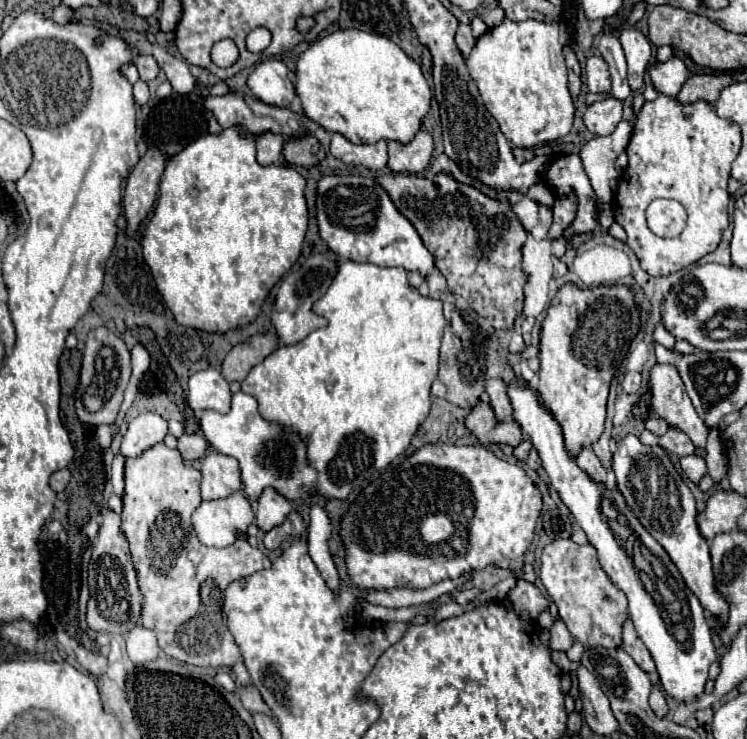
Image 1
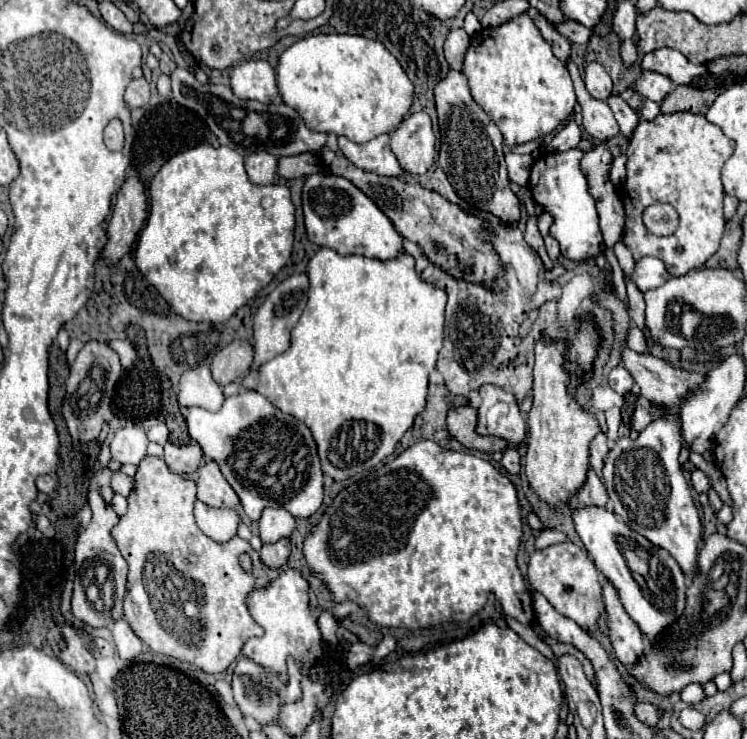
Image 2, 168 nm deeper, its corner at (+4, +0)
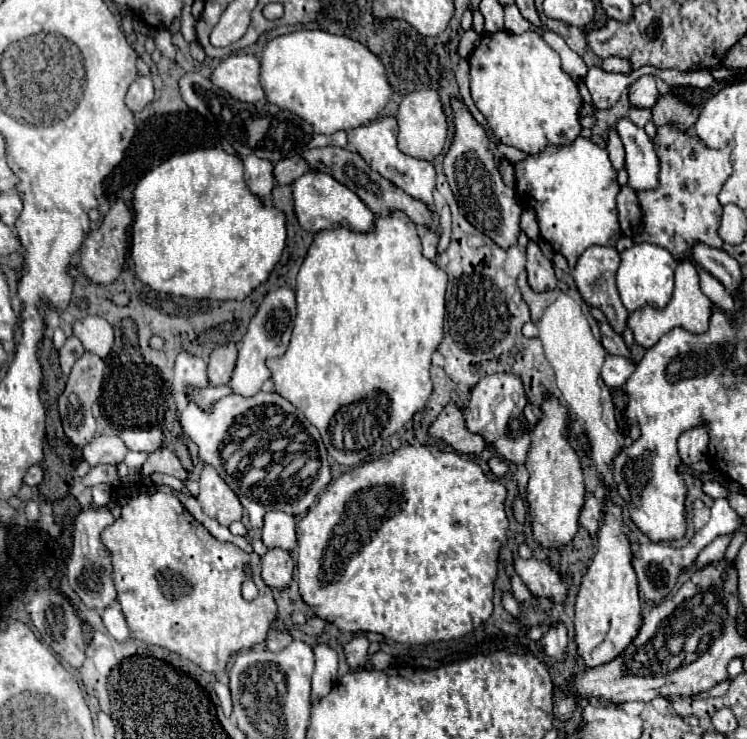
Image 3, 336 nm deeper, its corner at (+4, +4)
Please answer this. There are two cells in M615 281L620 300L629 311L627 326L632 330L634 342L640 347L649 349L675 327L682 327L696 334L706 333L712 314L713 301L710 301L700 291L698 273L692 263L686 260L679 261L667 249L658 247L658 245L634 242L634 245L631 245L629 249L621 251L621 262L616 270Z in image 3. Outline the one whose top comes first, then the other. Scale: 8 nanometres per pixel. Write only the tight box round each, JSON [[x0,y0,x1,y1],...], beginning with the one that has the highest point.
[[615,242,679,313],[627,260,713,349]]

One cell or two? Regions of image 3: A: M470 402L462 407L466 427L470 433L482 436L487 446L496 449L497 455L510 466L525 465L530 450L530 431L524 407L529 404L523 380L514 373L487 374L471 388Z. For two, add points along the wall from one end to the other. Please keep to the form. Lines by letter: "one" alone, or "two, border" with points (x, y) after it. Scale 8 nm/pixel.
A: one

